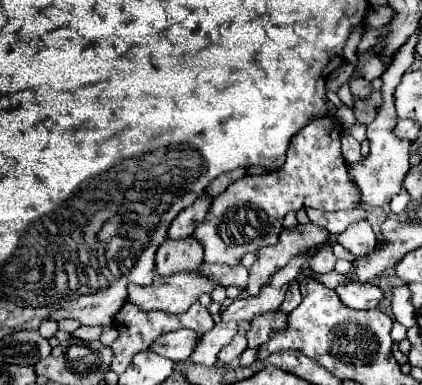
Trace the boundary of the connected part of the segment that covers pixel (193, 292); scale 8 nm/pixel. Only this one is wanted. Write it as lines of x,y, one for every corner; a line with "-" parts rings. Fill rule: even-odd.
179,272
169,278
157,276
149,286
131,284
129,302
139,310
163,310
169,314
185,312
203,292
211,292
217,284
201,274

